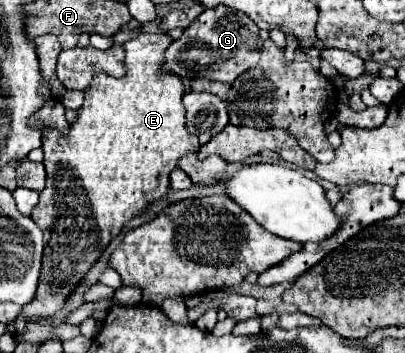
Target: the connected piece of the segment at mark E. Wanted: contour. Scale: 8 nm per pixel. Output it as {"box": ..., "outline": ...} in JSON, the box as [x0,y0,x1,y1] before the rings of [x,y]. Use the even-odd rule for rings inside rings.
{"box":[21,34,199,322],"outline":[[[139,34],[125,42],[125,76],[113,78],[107,74],[95,74],[91,88],[85,92],[85,104],[79,108],[77,122],[71,124],[67,136],[59,136],[53,130],[43,130],[43,152],[47,186],[39,196],[39,204],[33,208],[31,218],[43,230],[45,250],[39,286],[31,304],[23,306],[21,322],[37,322],[55,316],[65,300],[83,282],[85,274],[99,260],[105,246],[121,232],[125,222],[143,210],[165,198],[169,192],[169,174],[177,168],[179,158],[195,154],[199,140],[193,138],[185,128],[183,108],[183,82],[175,74],[161,74],[161,58],[173,40],[167,34]]]}

